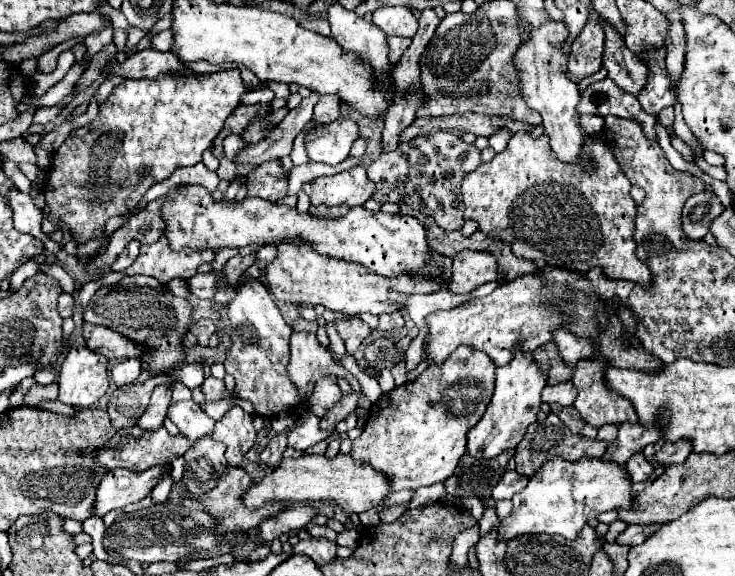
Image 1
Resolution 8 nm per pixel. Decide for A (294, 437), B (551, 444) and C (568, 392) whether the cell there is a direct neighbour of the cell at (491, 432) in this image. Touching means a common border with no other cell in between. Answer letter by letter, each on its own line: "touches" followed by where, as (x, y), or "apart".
A: apart
B: touches (524, 434)
C: touches (541, 391)

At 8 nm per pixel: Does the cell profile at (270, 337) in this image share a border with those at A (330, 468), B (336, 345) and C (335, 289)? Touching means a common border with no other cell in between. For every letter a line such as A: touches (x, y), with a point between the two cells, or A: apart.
A: apart
B: apart
C: touches (270, 293)

